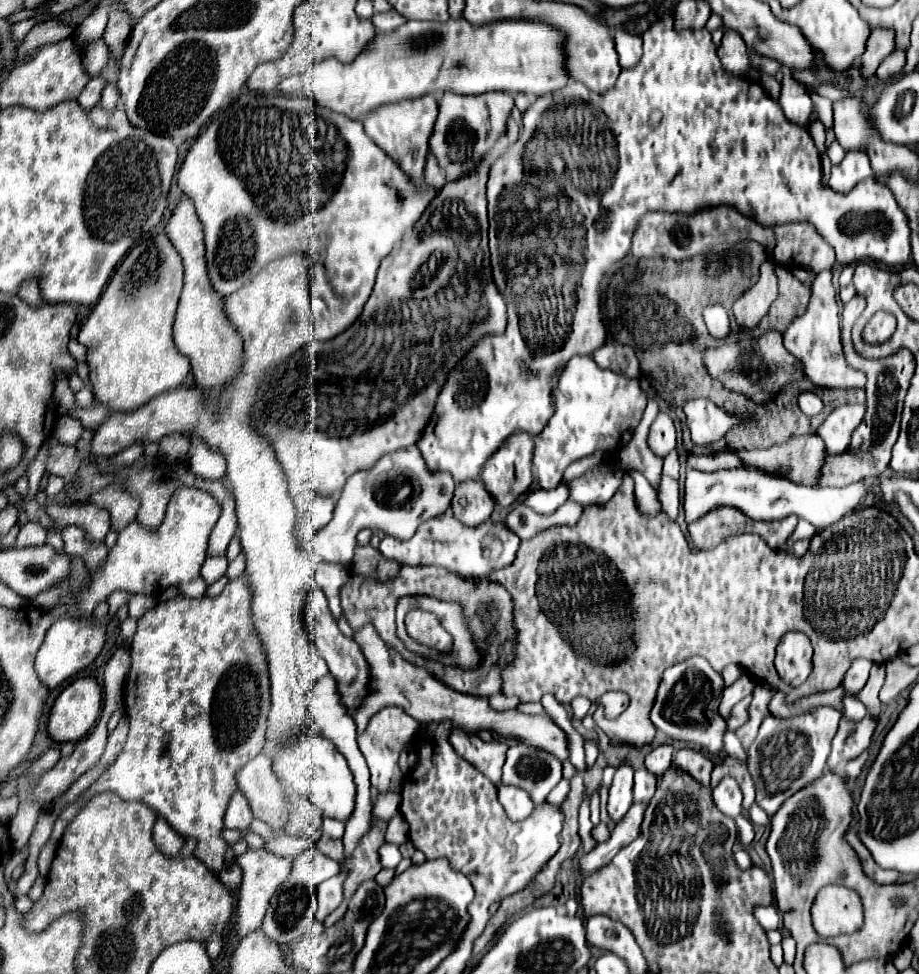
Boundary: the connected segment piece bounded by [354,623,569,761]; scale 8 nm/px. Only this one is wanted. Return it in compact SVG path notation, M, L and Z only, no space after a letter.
M366 623L360 629L354 629L354 641L360 645L360 649L370 665L372 689L374 689L374 693L370 697L366 697L364 707L358 709L358 713L356 713L358 733L364 731L366 723L370 721L370 717L374 713L378 713L380 709L384 709L388 705L396 705L396 707L404 709L410 717L414 717L418 723L424 723L424 725L448 721L450 725L454 725L454 729L462 729L466 733L474 733L474 731L478 733L480 729L486 729L498 737L512 737L526 745L542 747L544 751L552 753L560 761L569 757L567 735L548 715L526 715L526 713L518 713L514 709L496 711L490 707L490 701L484 697L472 697L472 695L448 689L440 681L436 681L426 669L406 663L398 651L394 651L392 647L388 647L382 641L382 637L378 635L378 631L372 623Z

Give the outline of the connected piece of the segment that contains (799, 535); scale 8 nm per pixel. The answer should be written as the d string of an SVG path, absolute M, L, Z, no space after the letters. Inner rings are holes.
M799 520L798 524L788 539L784 549L790 549L792 544L799 539L811 539L817 533L816 527L805 520Z

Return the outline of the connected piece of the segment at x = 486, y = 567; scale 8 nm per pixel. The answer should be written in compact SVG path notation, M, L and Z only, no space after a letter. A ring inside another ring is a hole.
M448 509L442 515L436 515L422 523L410 541L400 541L396 537L386 535L380 541L378 549L386 559L398 561L402 565L438 565L448 571L454 571L458 577L466 577L486 575L490 571L510 565L516 557L518 543L520 539L502 523L486 521L478 527L466 527L460 521L456 521L452 511Z

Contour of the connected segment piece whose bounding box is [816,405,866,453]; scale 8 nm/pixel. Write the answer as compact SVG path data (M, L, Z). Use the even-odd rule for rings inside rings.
M844 405L826 417L826 421L816 429L816 433L824 439L830 453L840 453L848 447L850 435L860 425L864 413L866 405Z

